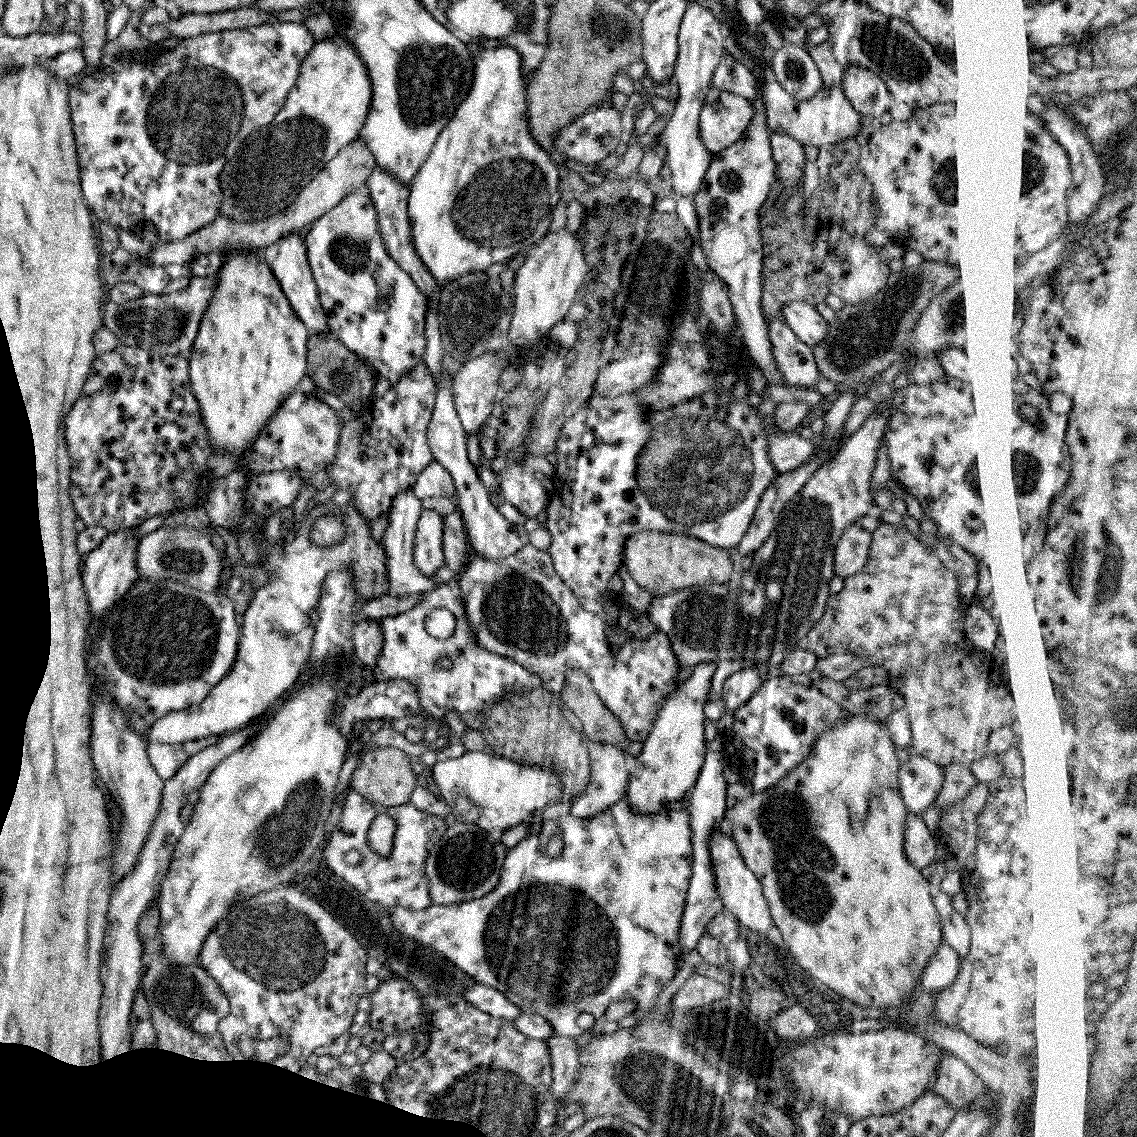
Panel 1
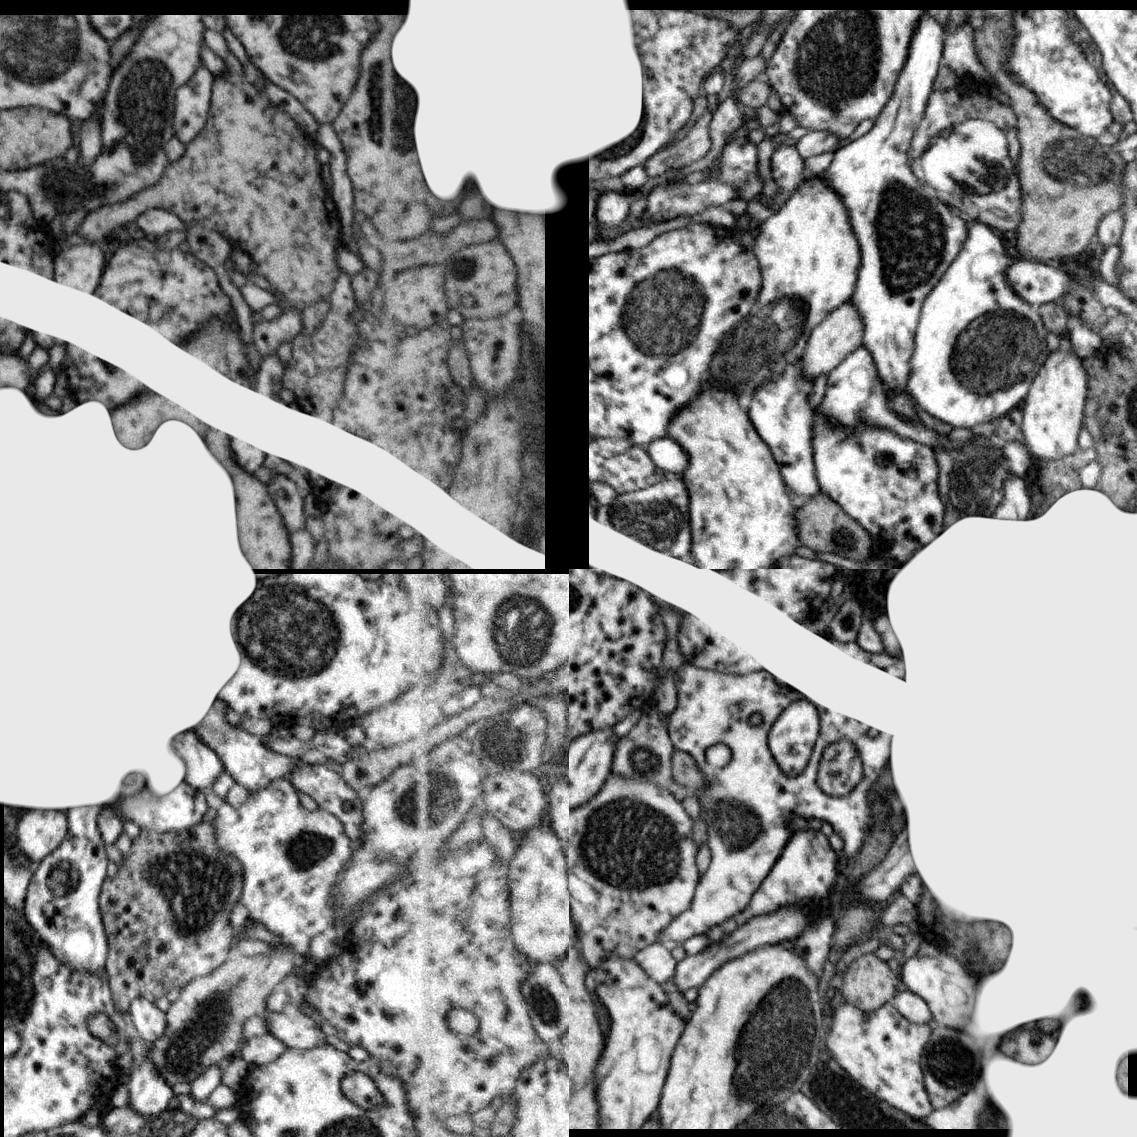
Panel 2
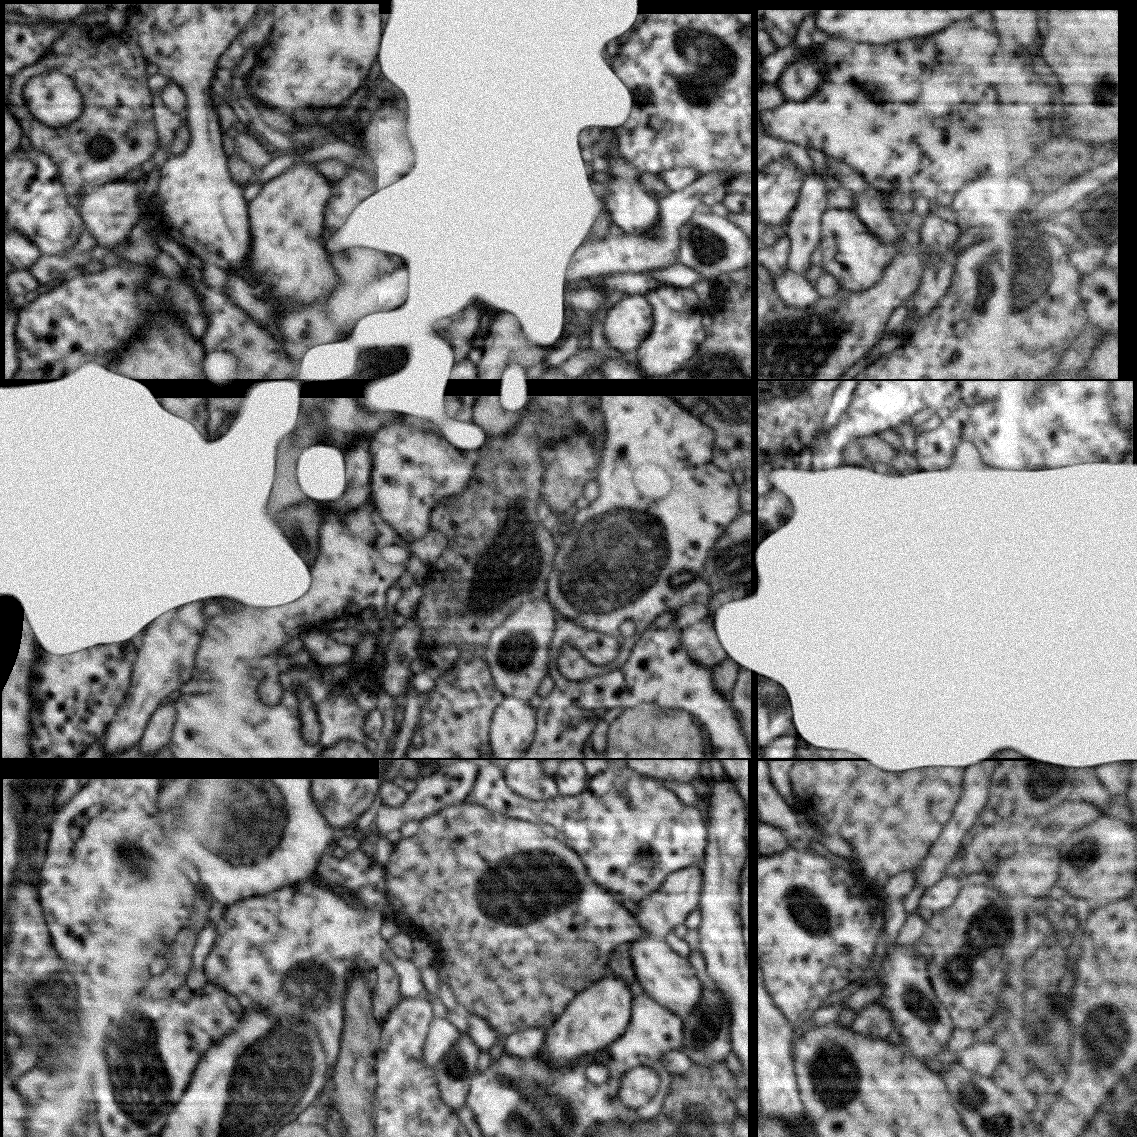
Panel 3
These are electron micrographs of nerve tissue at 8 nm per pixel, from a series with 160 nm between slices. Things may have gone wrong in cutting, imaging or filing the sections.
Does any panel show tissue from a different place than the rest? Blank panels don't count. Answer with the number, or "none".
none

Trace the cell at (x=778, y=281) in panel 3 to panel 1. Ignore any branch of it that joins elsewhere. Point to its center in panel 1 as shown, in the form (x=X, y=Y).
(x=830, y=117)

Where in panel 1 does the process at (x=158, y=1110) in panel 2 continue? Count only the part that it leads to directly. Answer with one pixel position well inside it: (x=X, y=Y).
(x=796, y=361)

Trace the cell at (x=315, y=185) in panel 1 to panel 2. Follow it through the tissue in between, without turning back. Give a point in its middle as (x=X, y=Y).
(x=840, y=333)

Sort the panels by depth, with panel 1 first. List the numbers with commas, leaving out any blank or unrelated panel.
1, 2, 3

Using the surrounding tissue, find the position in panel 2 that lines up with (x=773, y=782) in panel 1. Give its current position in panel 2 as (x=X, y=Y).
(x=105, y=391)

